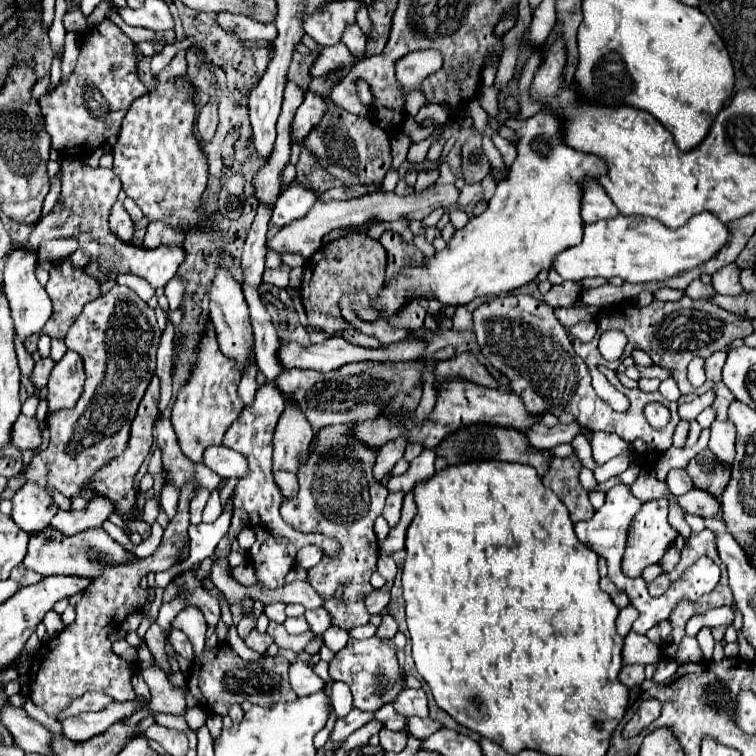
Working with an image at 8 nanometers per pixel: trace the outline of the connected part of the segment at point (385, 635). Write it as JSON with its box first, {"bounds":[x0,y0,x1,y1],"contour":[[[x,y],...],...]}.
{"bounds":[376,614,398,640],"contour":[[[384,614],[384,616],[382,616],[382,624],[380,624],[378,630],[376,630],[376,636],[382,638],[382,640],[390,640],[390,638],[394,638],[396,632],[398,632],[396,620],[394,620],[390,614]]]}

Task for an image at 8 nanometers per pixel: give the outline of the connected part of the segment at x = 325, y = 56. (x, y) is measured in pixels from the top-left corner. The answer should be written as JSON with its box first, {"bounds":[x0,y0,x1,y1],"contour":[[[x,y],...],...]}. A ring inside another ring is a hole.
{"bounds":[310,42,356,78],"contour":[[[340,42],[340,44],[334,44],[334,46],[328,46],[328,48],[322,48],[320,54],[316,56],[316,60],[312,62],[310,66],[310,74],[316,78],[316,76],[324,76],[336,68],[342,68],[342,66],[352,66],[356,62],[356,58],[348,52],[348,48]]]}

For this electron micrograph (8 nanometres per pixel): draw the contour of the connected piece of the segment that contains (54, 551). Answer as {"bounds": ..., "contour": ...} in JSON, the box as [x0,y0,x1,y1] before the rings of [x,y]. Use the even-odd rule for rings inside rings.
{"bounds":[24,528,134,578],"contour":[[[46,528],[30,538],[24,566],[42,574],[42,576],[74,574],[74,576],[92,578],[92,576],[100,576],[100,572],[106,566],[120,566],[120,564],[126,564],[132,560],[134,560],[134,554],[128,552],[124,546],[120,546],[116,540],[112,540],[102,528],[90,528],[88,532],[76,534],[72,538],[60,536],[60,532]]]}

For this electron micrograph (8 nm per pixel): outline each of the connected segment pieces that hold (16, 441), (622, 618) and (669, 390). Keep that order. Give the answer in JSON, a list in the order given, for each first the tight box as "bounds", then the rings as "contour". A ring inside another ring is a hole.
[{"bounds":[12,414,42,450],"contour":[[[22,414],[12,428],[12,446],[38,450],[40,444],[42,444],[42,430],[38,426],[38,420]]]},{"bounds":[616,604,636,636],"contour":[[[628,604],[626,608],[620,610],[620,616],[616,620],[616,628],[620,636],[626,636],[632,630],[632,624],[636,620],[636,608],[632,608],[632,604]]]},{"bounds":[660,378,680,402],"contour":[[[668,378],[668,380],[664,380],[662,384],[660,384],[660,394],[668,400],[668,402],[678,402],[680,400],[680,390],[678,390],[678,386],[676,386],[676,380],[672,380],[672,378]]]}]

